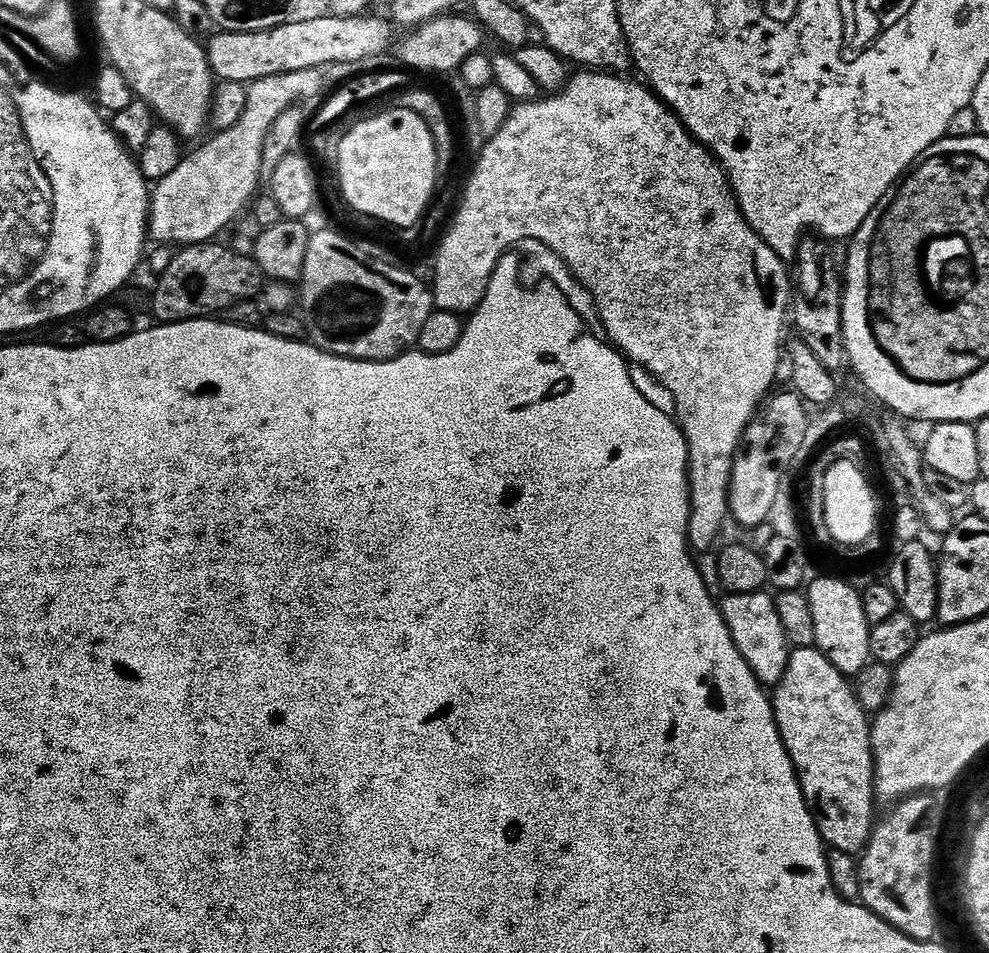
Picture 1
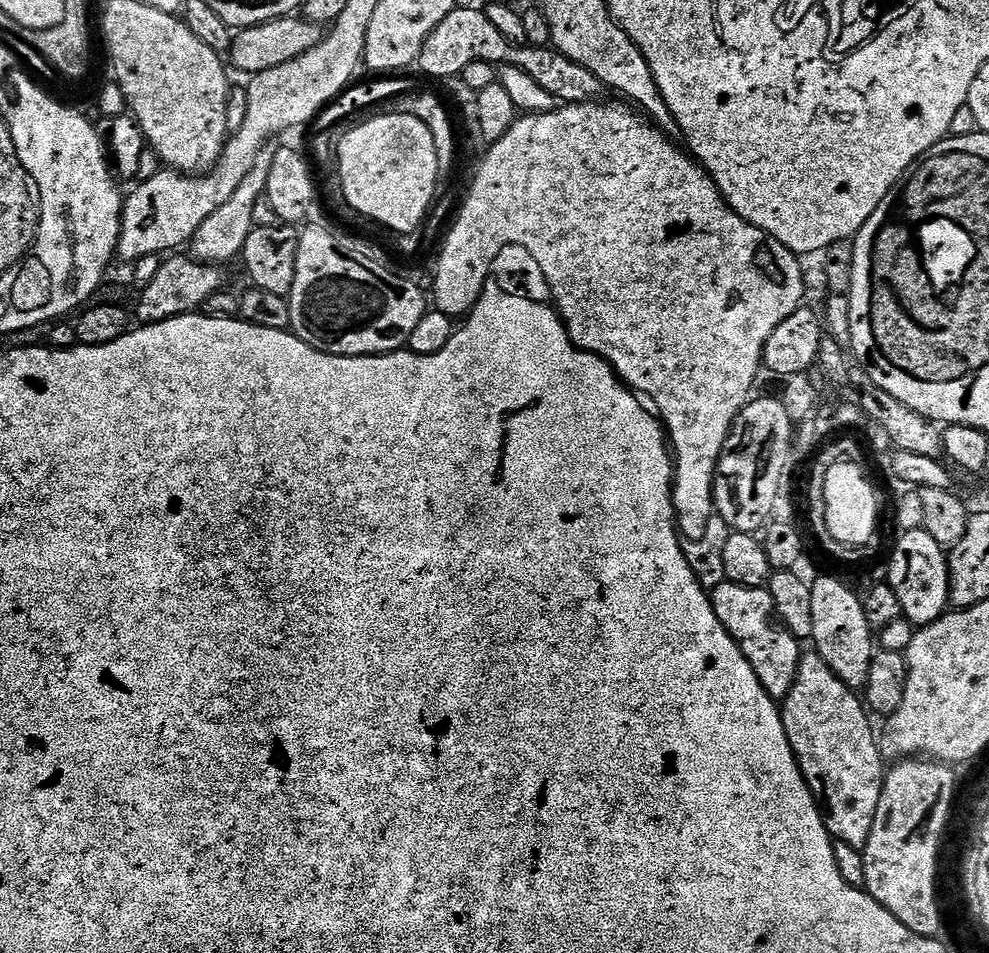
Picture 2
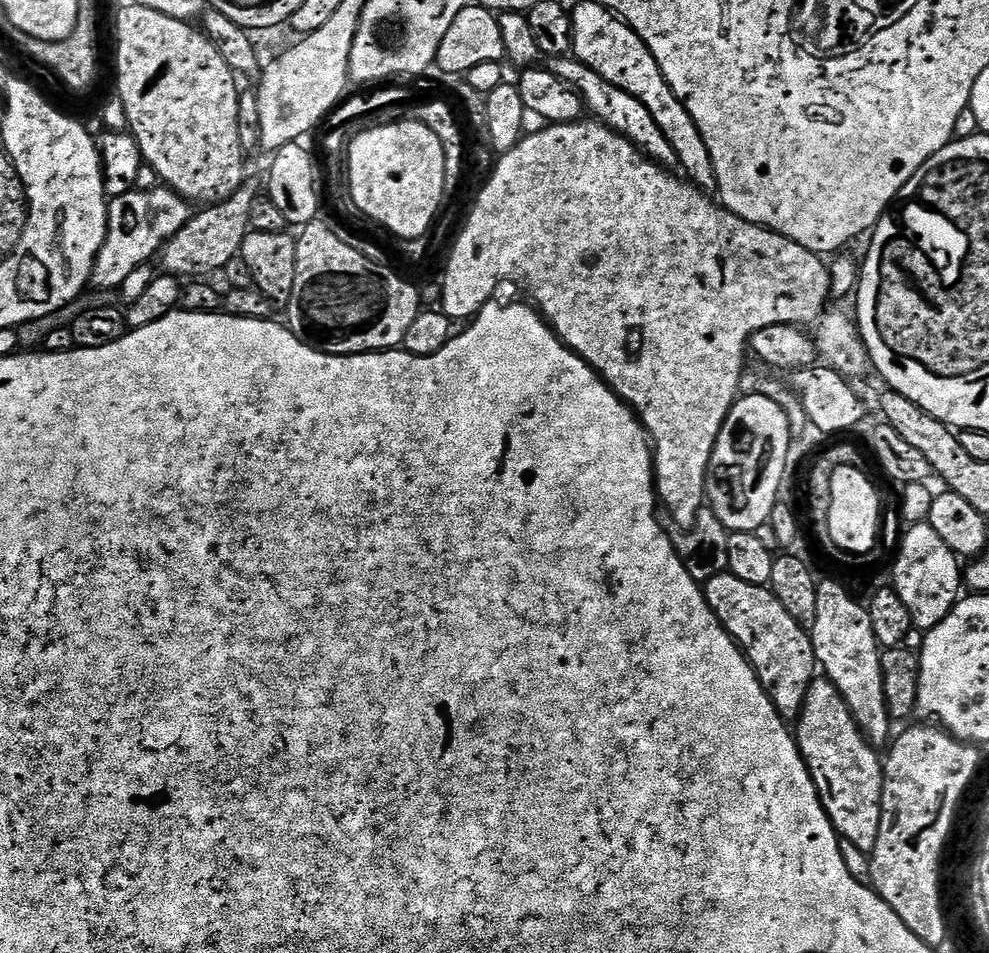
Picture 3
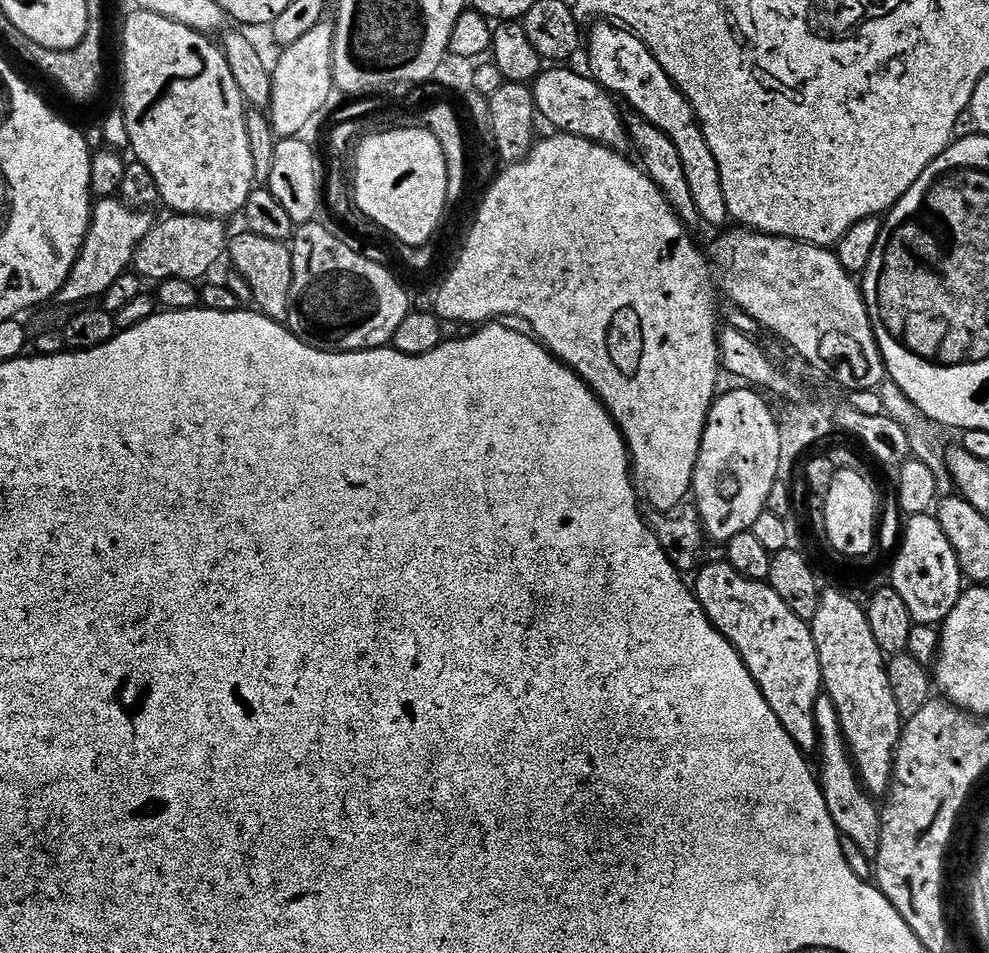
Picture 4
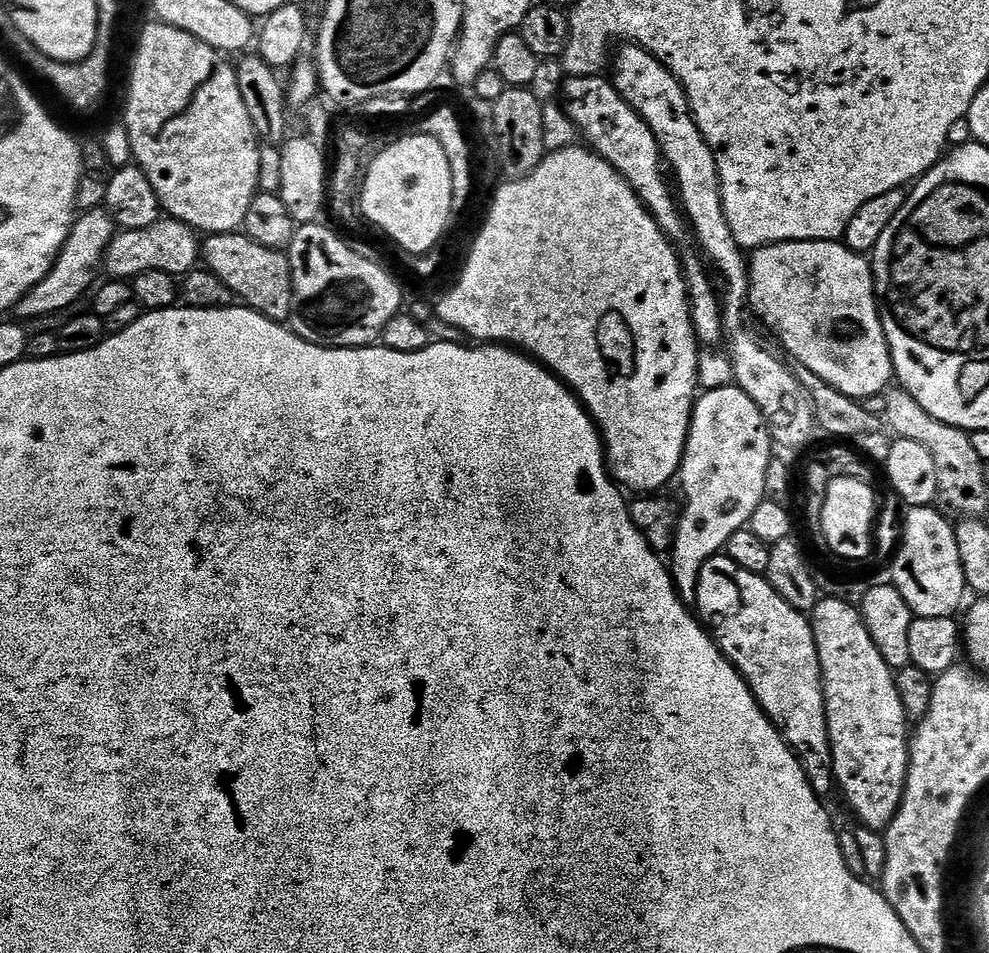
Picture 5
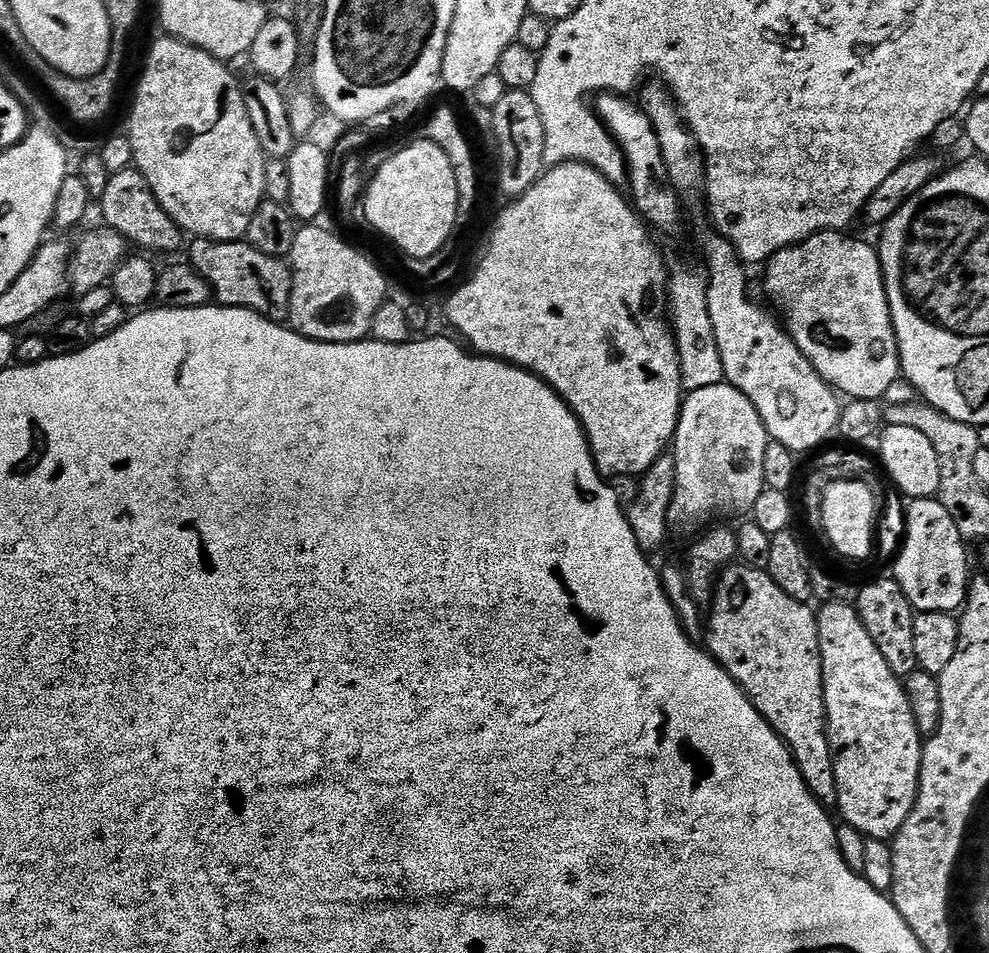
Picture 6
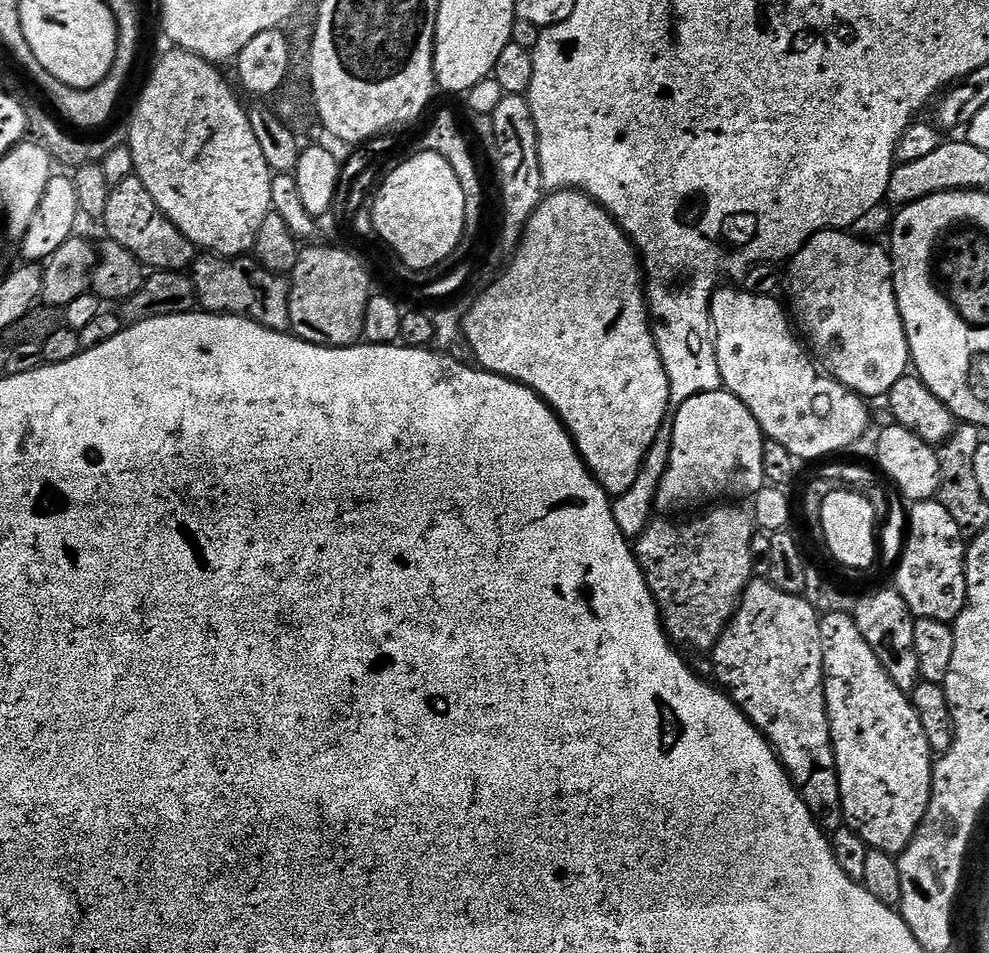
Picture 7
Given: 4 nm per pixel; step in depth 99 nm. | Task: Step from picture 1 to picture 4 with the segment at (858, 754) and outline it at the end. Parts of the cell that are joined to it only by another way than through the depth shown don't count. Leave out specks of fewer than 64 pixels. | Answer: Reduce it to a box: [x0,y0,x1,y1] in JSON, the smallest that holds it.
[814,694,882,862]

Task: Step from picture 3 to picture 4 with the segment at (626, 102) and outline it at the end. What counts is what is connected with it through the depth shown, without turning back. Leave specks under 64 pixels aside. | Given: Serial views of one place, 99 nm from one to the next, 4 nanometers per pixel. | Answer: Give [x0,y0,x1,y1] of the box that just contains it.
[624,110,720,246]

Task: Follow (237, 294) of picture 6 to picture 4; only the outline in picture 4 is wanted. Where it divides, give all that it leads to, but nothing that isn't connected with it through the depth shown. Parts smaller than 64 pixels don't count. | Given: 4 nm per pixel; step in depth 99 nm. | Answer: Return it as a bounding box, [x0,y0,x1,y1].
[227,230,294,321]

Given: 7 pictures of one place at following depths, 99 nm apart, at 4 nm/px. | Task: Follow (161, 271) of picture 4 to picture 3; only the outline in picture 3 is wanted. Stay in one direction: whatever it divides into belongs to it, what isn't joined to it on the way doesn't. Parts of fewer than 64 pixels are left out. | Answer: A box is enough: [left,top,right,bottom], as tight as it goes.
[160,178,262,278]

